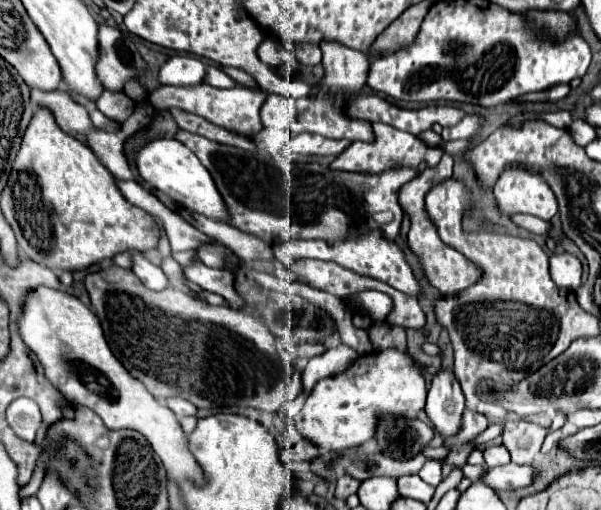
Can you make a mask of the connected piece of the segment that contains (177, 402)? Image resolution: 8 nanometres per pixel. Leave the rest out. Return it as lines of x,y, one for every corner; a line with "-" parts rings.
171,397
171,399
167,399
167,407
169,407
177,417
185,417
185,415
197,417
197,407
191,405
189,401
181,399
181,397

